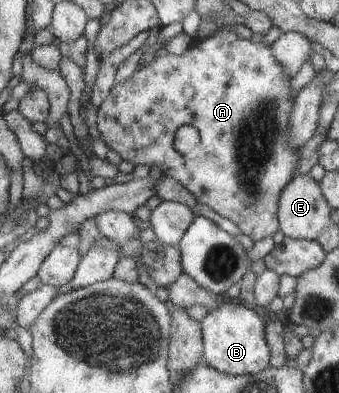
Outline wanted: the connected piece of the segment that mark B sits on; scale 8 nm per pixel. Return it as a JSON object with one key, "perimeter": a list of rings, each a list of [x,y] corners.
{"perimeter":[[[228,300],[200,322],[204,346],[203,362],[229,376],[254,375],[270,366],[270,348],[266,341],[265,318],[258,309]]]}

